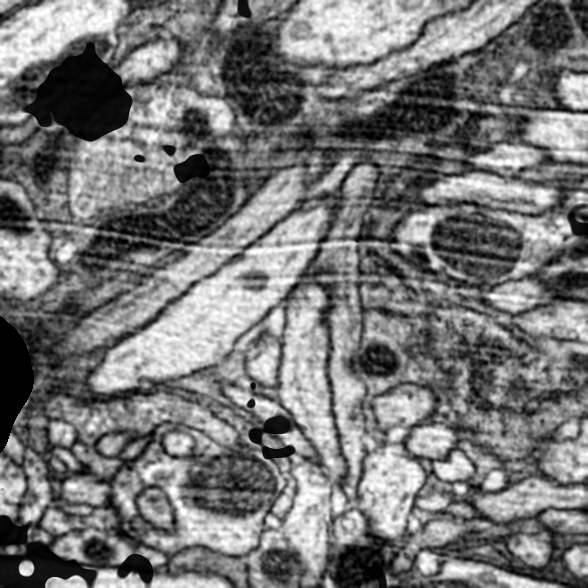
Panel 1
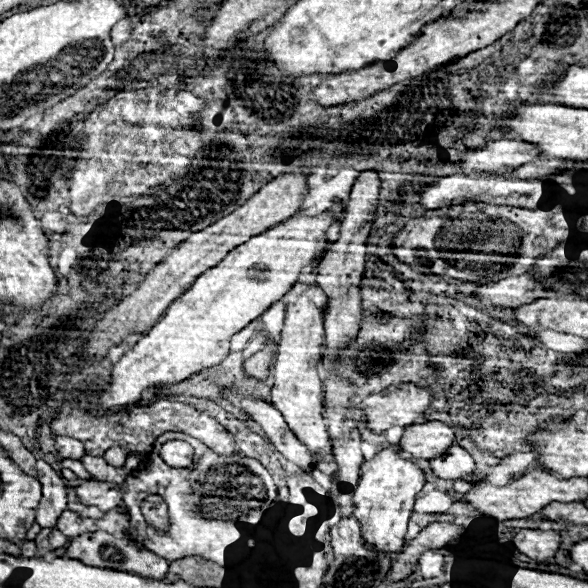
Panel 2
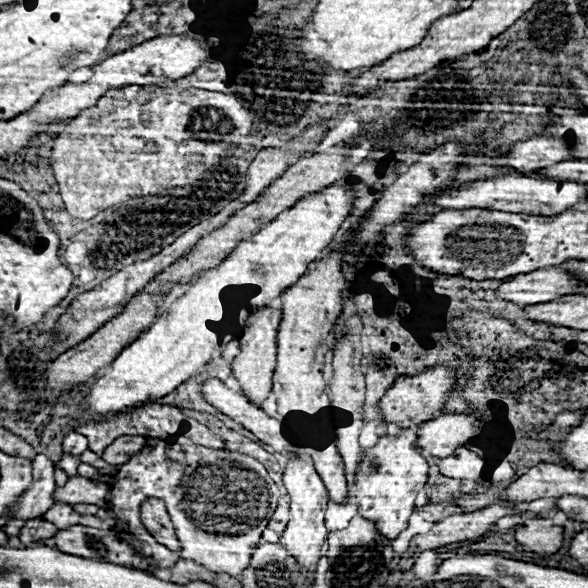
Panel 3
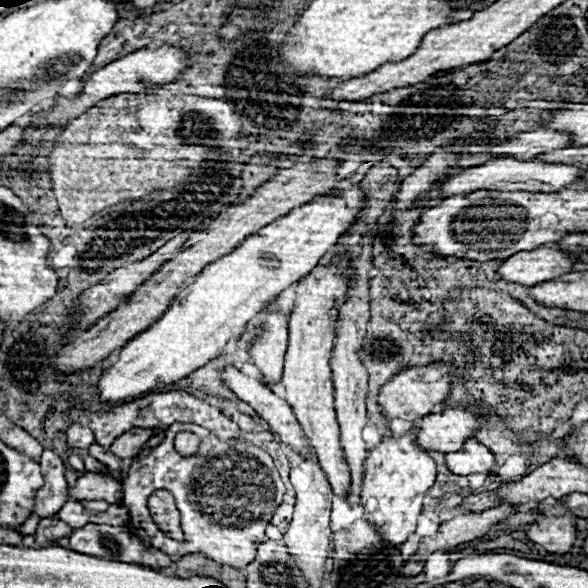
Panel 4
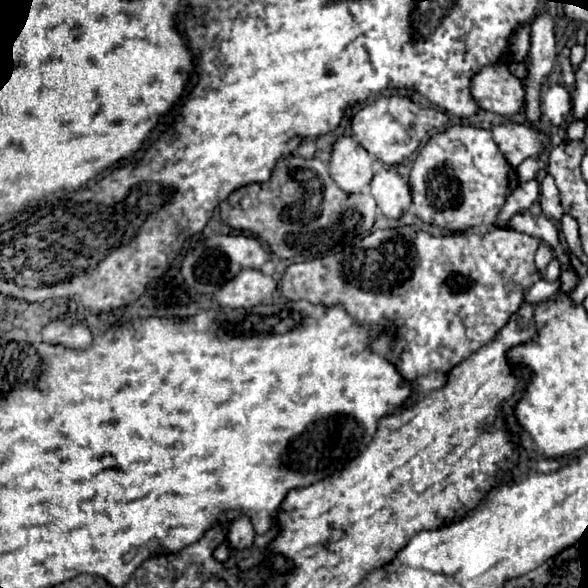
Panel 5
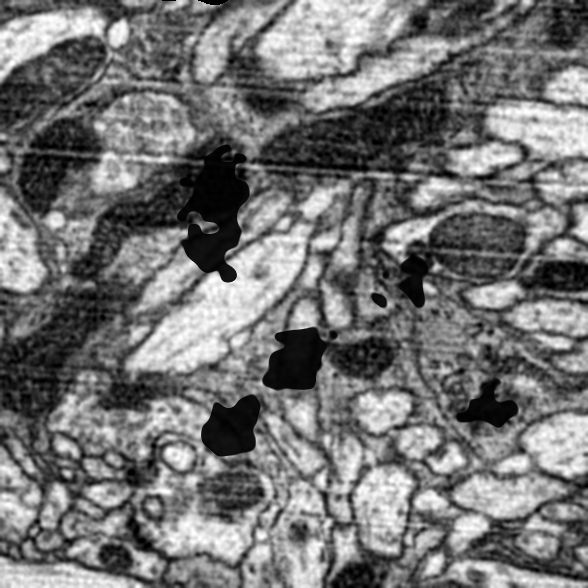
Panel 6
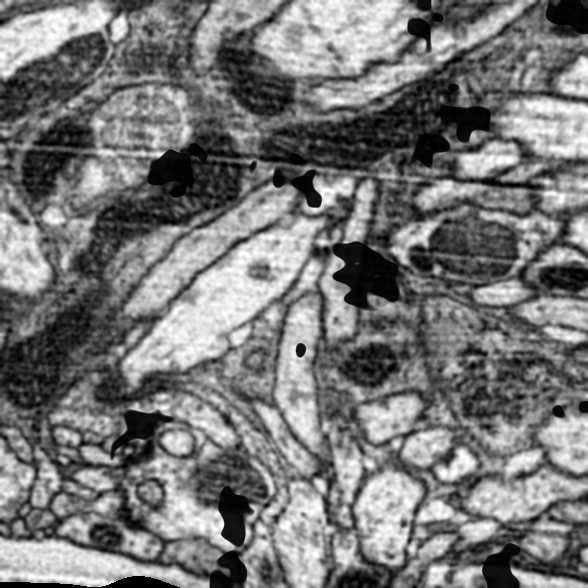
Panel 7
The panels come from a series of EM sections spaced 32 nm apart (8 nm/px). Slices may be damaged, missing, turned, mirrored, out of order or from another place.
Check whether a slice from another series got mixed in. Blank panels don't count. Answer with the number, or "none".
5

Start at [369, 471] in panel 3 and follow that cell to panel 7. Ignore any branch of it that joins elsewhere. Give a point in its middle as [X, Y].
[384, 513]

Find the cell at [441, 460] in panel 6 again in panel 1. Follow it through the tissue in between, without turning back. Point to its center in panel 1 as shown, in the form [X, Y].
[458, 467]

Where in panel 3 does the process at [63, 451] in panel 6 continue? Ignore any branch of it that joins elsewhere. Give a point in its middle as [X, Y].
[73, 443]

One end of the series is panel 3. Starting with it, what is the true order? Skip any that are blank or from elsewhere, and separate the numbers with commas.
3, 4, 1, 2, 7, 6

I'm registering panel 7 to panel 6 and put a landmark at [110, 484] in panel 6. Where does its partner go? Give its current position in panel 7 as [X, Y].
[106, 469]

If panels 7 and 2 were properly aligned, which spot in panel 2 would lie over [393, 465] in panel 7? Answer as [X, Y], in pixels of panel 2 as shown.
[391, 454]

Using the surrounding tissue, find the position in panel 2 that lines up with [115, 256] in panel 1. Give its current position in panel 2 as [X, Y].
[118, 256]

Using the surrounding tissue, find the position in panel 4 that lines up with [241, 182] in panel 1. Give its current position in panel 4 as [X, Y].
[243, 174]

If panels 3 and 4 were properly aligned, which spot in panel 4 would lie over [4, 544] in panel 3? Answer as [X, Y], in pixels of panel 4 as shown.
[17, 543]

